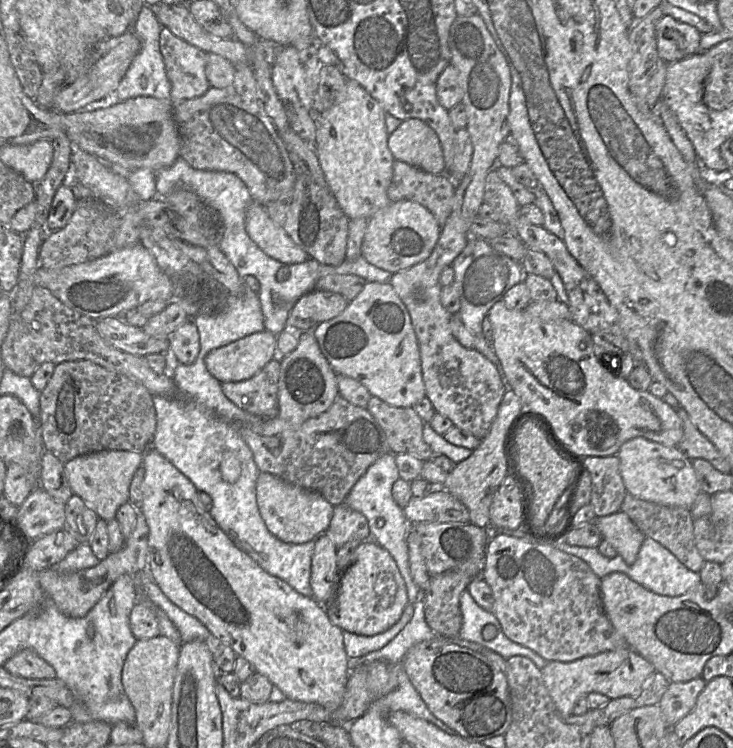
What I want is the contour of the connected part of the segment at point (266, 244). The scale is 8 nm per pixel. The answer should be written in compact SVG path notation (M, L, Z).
M251 201L246 211L246 231L257 246L271 258L286 265L305 262L308 254L283 228L270 218L266 207Z

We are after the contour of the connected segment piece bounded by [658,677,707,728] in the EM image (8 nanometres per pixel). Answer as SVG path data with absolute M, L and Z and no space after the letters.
M700 677L688 682L671 682L669 684L658 703L669 728L673 728L693 710L706 683Z

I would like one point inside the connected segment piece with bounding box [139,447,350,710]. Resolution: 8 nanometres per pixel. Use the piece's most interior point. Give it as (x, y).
(288, 637)

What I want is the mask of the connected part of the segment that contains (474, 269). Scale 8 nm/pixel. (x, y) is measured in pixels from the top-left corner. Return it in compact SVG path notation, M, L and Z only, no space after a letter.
M470 237L465 248L453 261L451 267L454 270L452 285L457 289L460 296L461 308L458 316L474 337L474 349L484 355L500 370L505 381L499 358L492 343L488 342L483 336L482 323L492 306L502 300L510 288L524 281L522 264L496 251L487 240Z

